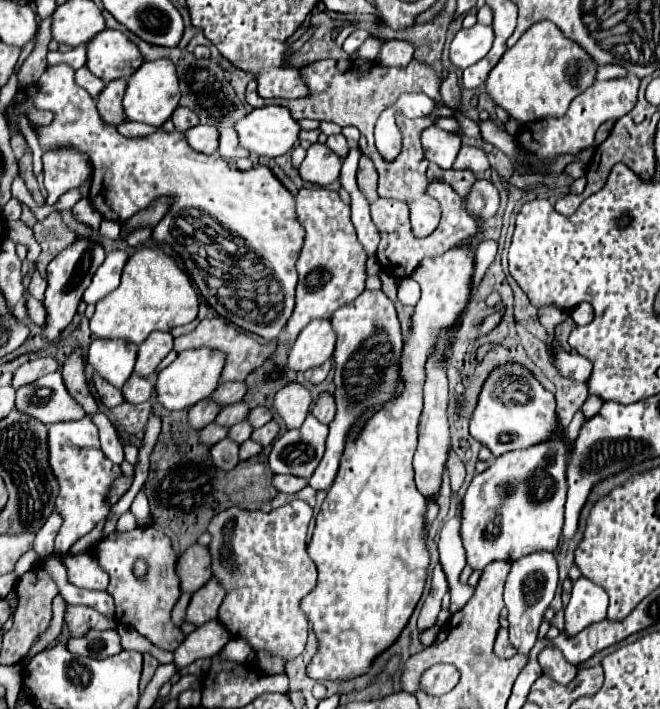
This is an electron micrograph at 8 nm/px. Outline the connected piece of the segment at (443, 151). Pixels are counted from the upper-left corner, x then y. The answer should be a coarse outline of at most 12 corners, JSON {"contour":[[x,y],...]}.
{"contour":[[438,126],[422,132],[428,162],[452,168],[460,150],[460,136]]}

